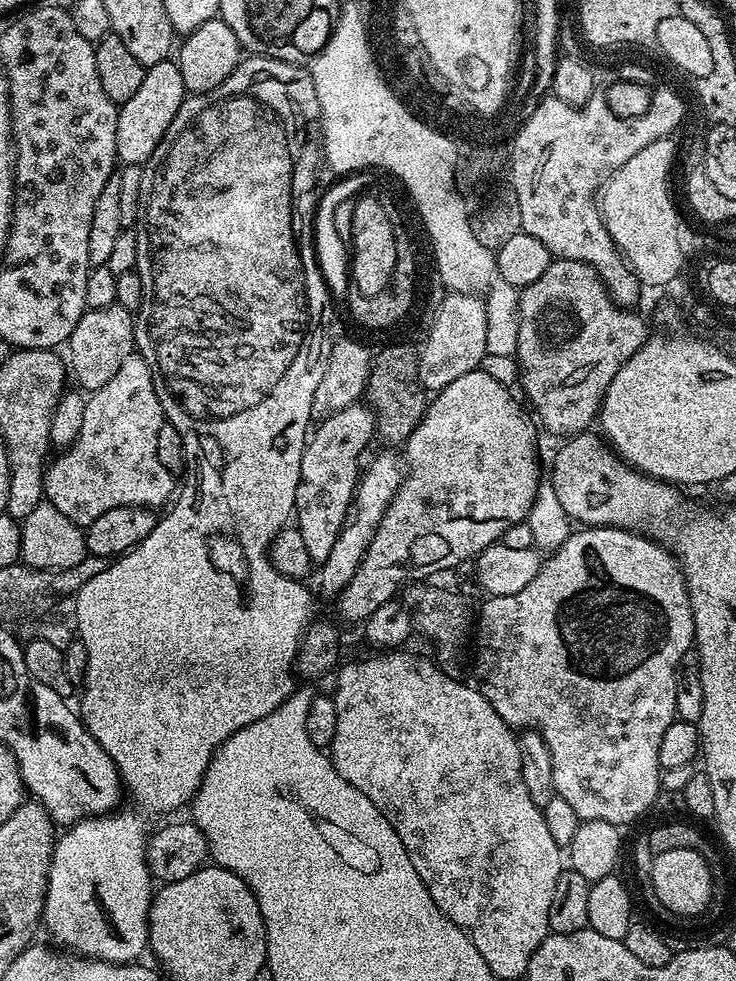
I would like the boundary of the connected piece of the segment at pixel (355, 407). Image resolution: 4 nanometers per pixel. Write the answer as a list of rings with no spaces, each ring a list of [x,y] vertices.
[[[357,402],[319,421],[307,437],[300,463],[294,524],[300,529],[302,542],[306,542],[306,550],[313,562],[330,558],[330,550],[334,550],[334,542],[338,542],[338,534],[348,519],[362,475],[360,455],[375,436],[376,416],[367,403]]]

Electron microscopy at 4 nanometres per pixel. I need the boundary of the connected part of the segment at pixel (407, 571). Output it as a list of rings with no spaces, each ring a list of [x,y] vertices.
[[[477,370],[470,374],[462,374],[462,378],[454,378],[454,382],[450,382],[450,386],[446,386],[442,391],[435,393],[424,409],[424,416],[420,419],[420,425],[412,431],[410,438],[403,445],[404,456],[402,455],[402,460],[406,465],[406,475],[401,479],[400,489],[394,494],[391,506],[385,510],[382,522],[366,550],[364,561],[360,563],[352,579],[354,588],[357,588],[364,596],[348,596],[349,594],[344,594],[337,599],[341,600],[337,602],[336,608],[346,619],[363,622],[367,616],[374,614],[374,610],[378,610],[378,606],[382,606],[382,602],[393,599],[401,591],[402,586],[407,585],[409,582],[420,582],[425,578],[432,578],[435,572],[444,572],[447,568],[456,568],[459,564],[466,563],[468,559],[469,563],[473,558],[479,556],[482,549],[497,543],[503,537],[500,535],[511,524],[516,524],[519,520],[520,523],[527,521],[528,511],[536,497],[536,488],[540,485],[542,479],[540,464],[536,461],[537,425],[534,423],[533,417],[526,411],[525,405],[523,403],[520,405],[512,397],[511,390],[498,377],[491,376],[490,373],[484,371]]]

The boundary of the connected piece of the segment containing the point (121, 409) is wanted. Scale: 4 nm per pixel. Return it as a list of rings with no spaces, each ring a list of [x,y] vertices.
[[[138,354],[128,356],[118,369],[118,374],[114,374],[114,378],[106,382],[106,386],[85,399],[81,433],[69,448],[57,455],[60,457],[56,461],[53,459],[47,465],[44,474],[44,500],[52,503],[58,513],[64,514],[70,522],[79,526],[87,526],[94,522],[94,518],[106,514],[106,510],[114,510],[118,506],[163,509],[173,499],[178,488],[177,481],[172,481],[173,473],[165,469],[158,460],[158,430],[165,422],[164,411],[154,390],[150,366],[146,366],[146,362]]]

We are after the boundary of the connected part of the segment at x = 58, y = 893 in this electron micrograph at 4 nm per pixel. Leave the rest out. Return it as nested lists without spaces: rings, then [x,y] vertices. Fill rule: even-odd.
[[[124,811],[75,821],[55,837],[42,921],[49,934],[65,944],[60,946],[81,957],[111,964],[131,964],[143,957],[140,955],[148,948],[148,911],[154,895],[154,877],[148,868],[149,829],[144,829],[144,820],[138,813]]]

